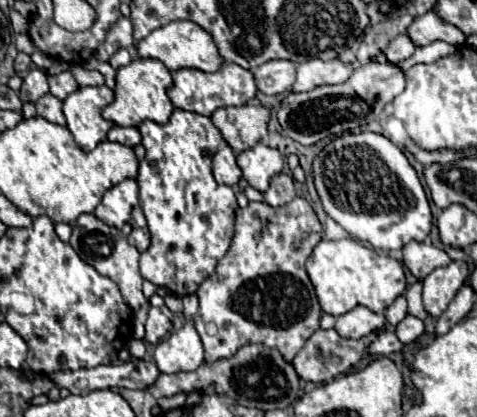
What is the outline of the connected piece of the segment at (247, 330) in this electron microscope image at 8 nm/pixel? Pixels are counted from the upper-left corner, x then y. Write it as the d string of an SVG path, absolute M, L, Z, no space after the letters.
M295 198L291 204L285 204L281 208L271 208L265 202L249 202L247 208L241 208L237 212L235 236L227 256L223 256L223 260L217 264L215 274L209 276L197 290L199 312L195 316L195 330L199 332L199 338L203 342L207 364L233 356L245 344L263 344L277 348L287 362L293 362L295 354L303 348L307 338L319 328L321 306L305 272L305 262L319 240L319 218L311 204L303 198Z

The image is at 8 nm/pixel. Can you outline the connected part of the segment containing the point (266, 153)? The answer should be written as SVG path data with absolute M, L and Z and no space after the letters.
M257 144L249 150L243 150L237 156L237 164L243 170L243 178L259 192L267 192L269 182L283 170L283 156L279 150L265 144Z

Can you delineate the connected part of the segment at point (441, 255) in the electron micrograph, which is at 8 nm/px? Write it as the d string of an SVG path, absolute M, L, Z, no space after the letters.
M415 242L403 246L403 264L413 272L417 280L423 280L429 272L433 272L439 266L447 266L451 258L441 250L435 248L429 242Z

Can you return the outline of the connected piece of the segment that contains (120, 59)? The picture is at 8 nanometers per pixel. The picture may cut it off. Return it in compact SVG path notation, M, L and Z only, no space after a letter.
M123 48L123 50L119 50L119 52L115 52L111 58L109 58L109 64L113 66L113 68L121 68L121 66L127 66L131 62L131 54Z

